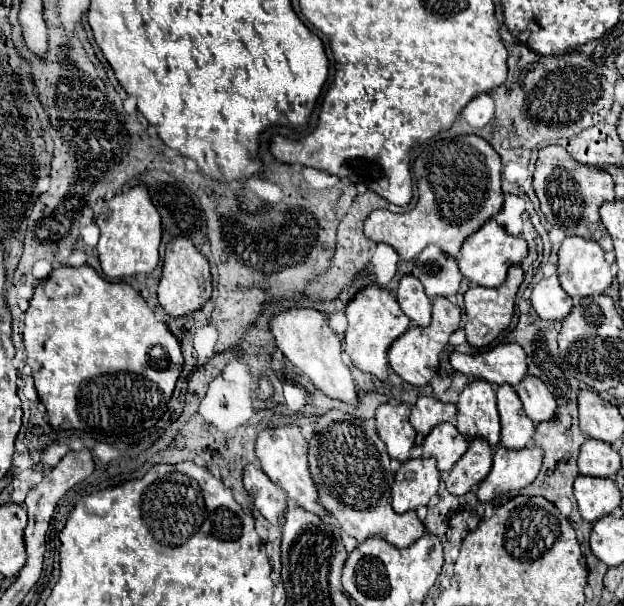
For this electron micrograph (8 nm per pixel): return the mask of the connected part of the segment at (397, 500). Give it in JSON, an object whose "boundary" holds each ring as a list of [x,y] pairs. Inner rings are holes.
{"boundary":[[[408,459],[400,465],[392,485],[392,507],[396,513],[428,505],[440,485],[440,471],[434,459]]]}

